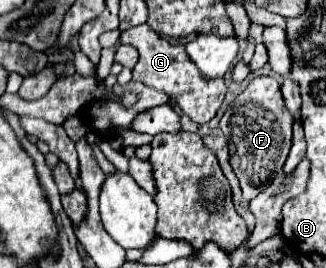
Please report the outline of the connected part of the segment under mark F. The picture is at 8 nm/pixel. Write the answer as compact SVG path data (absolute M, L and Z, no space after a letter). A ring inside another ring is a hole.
M257 76L235 98L233 108L227 108L221 118L221 132L229 142L229 156L235 176L239 178L243 198L253 200L273 172L279 172L291 148L293 118L283 104L279 82L275 76Z

